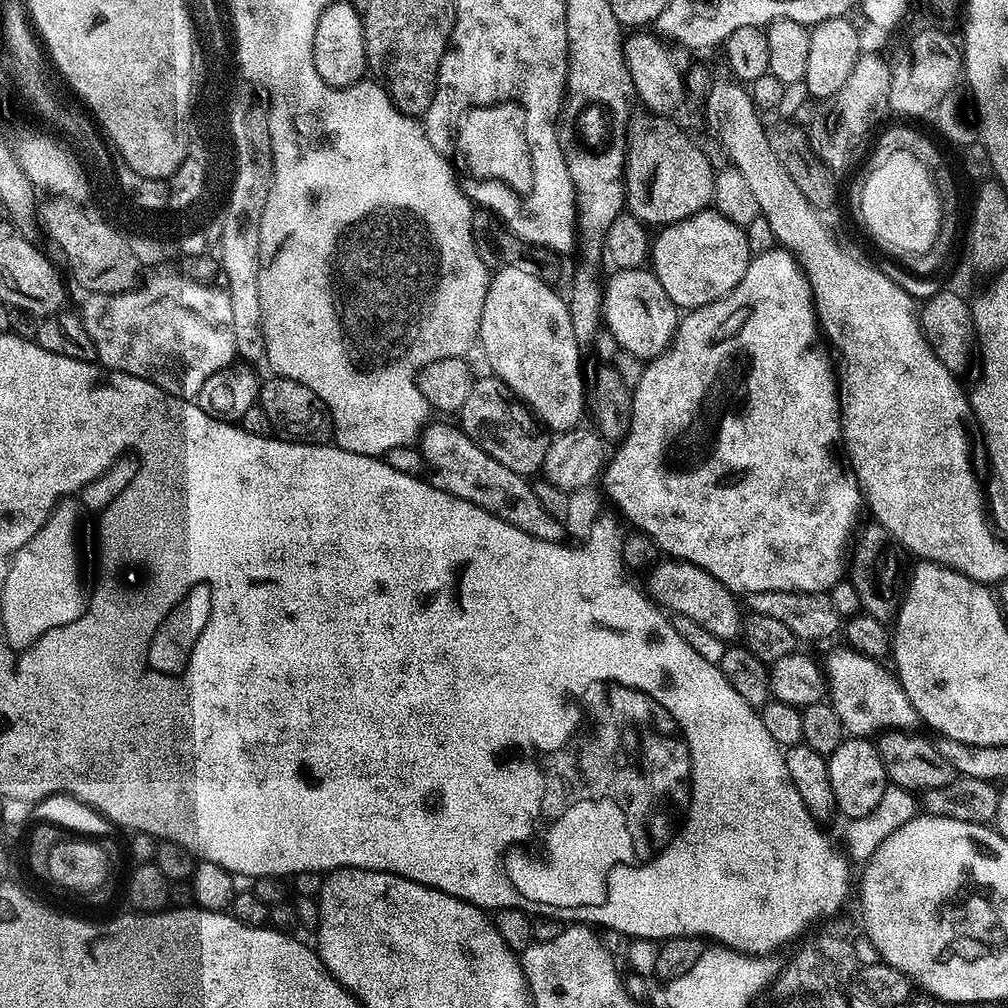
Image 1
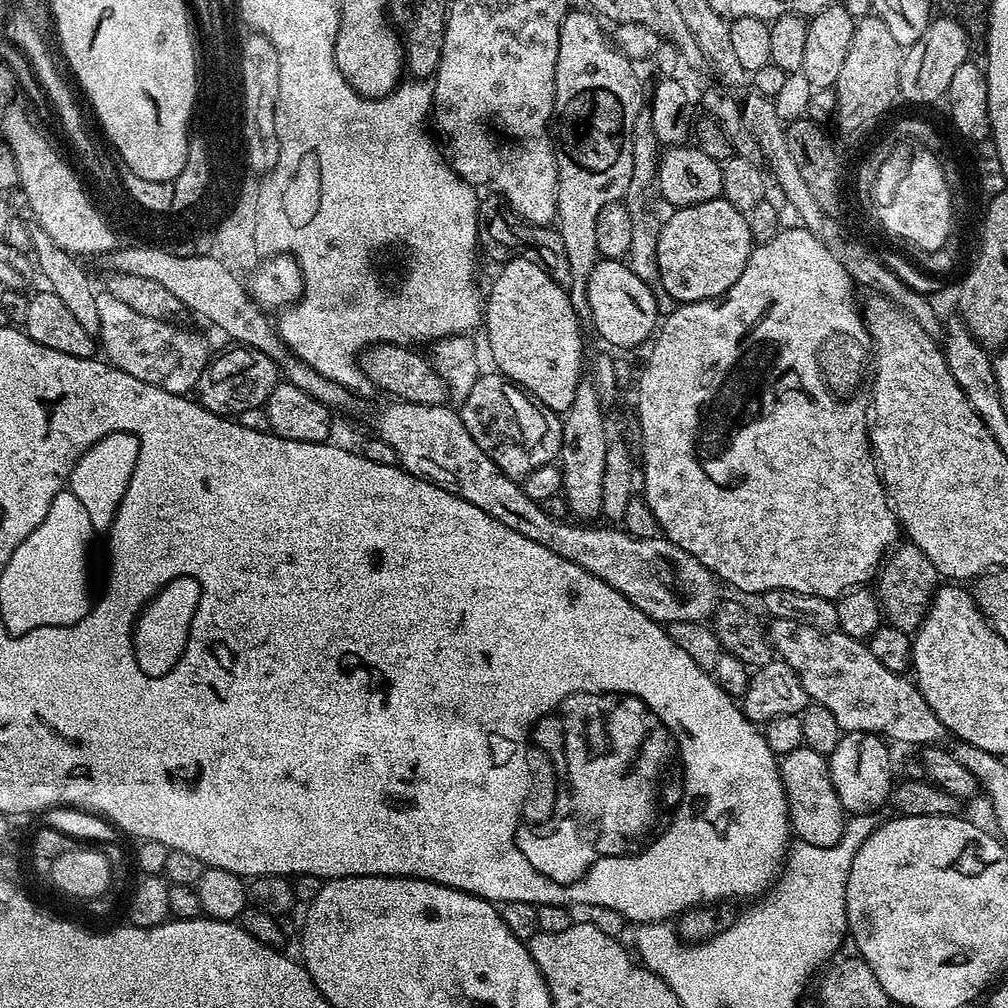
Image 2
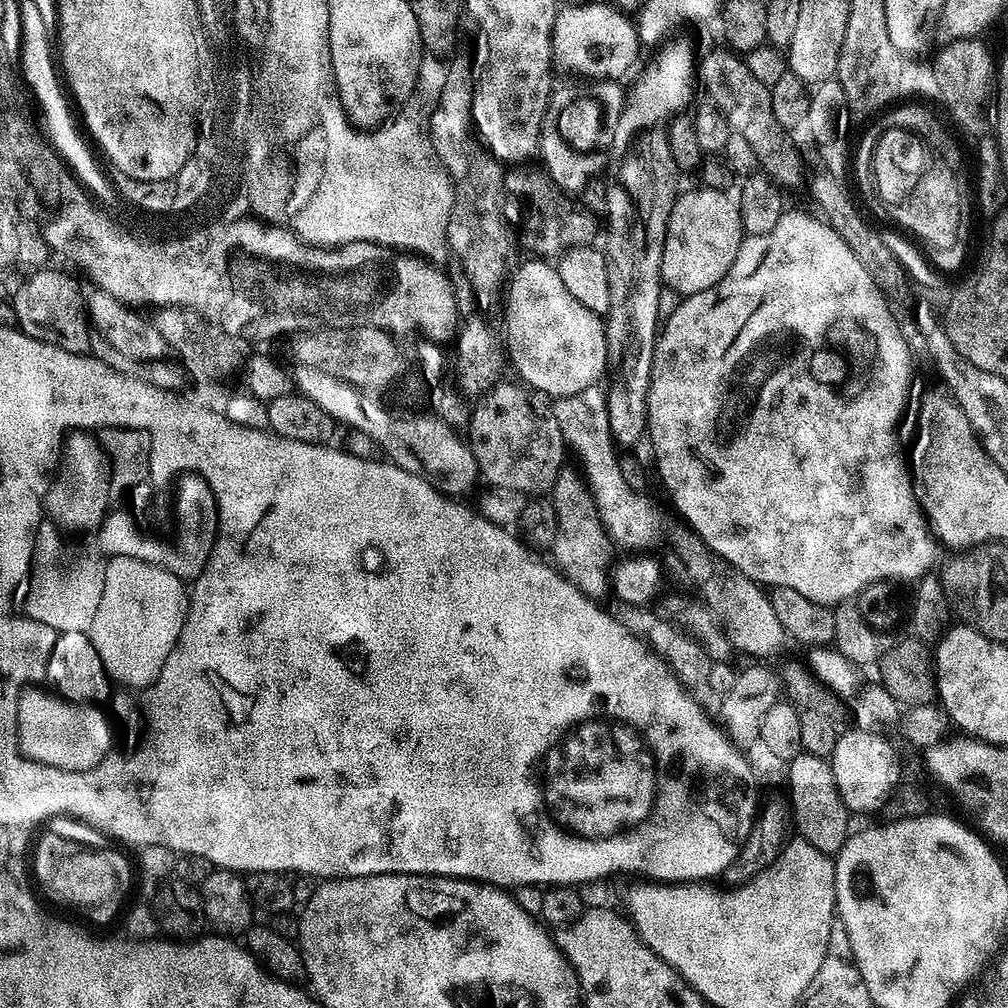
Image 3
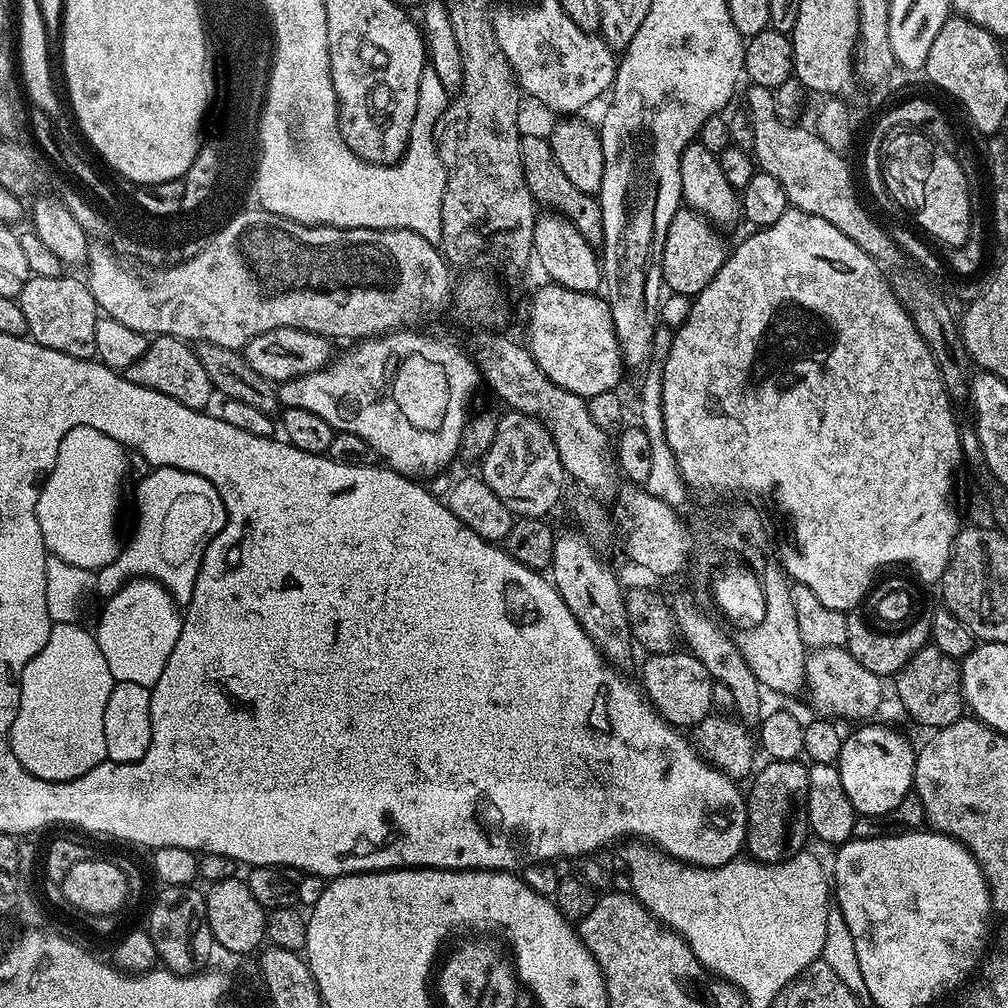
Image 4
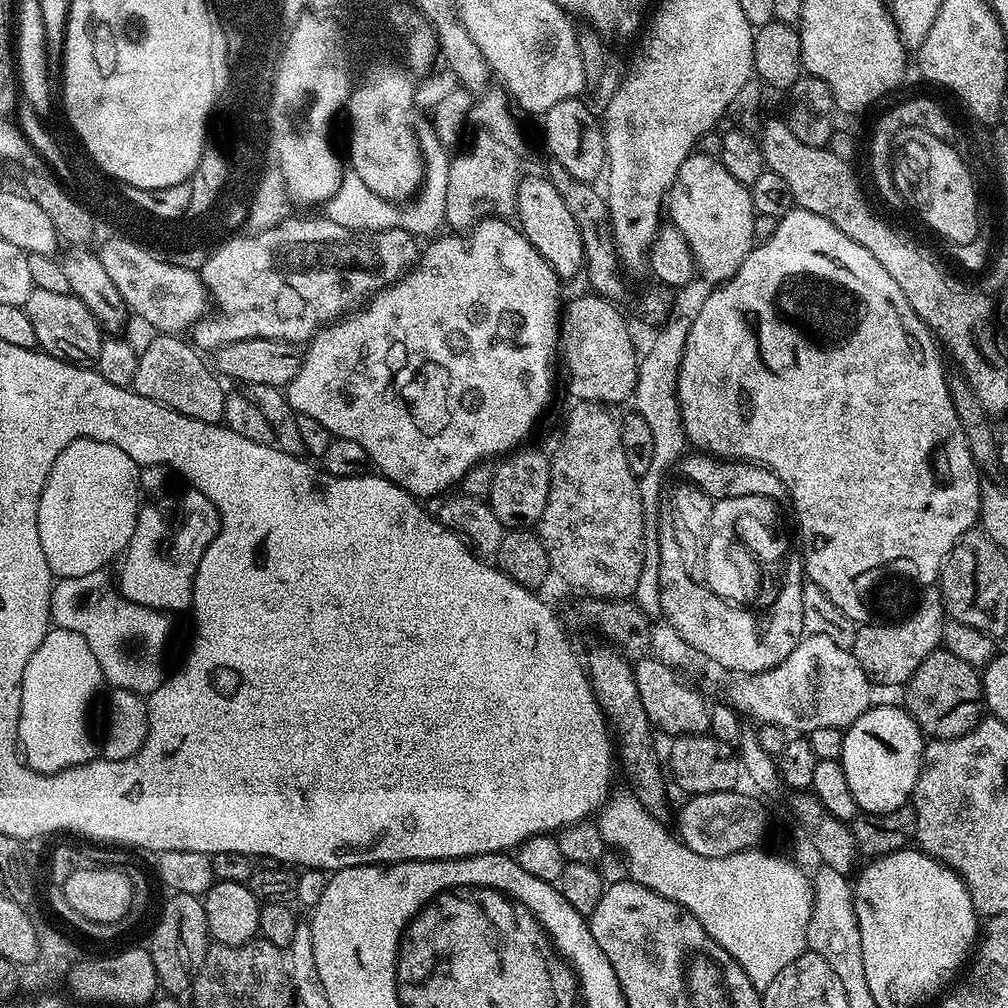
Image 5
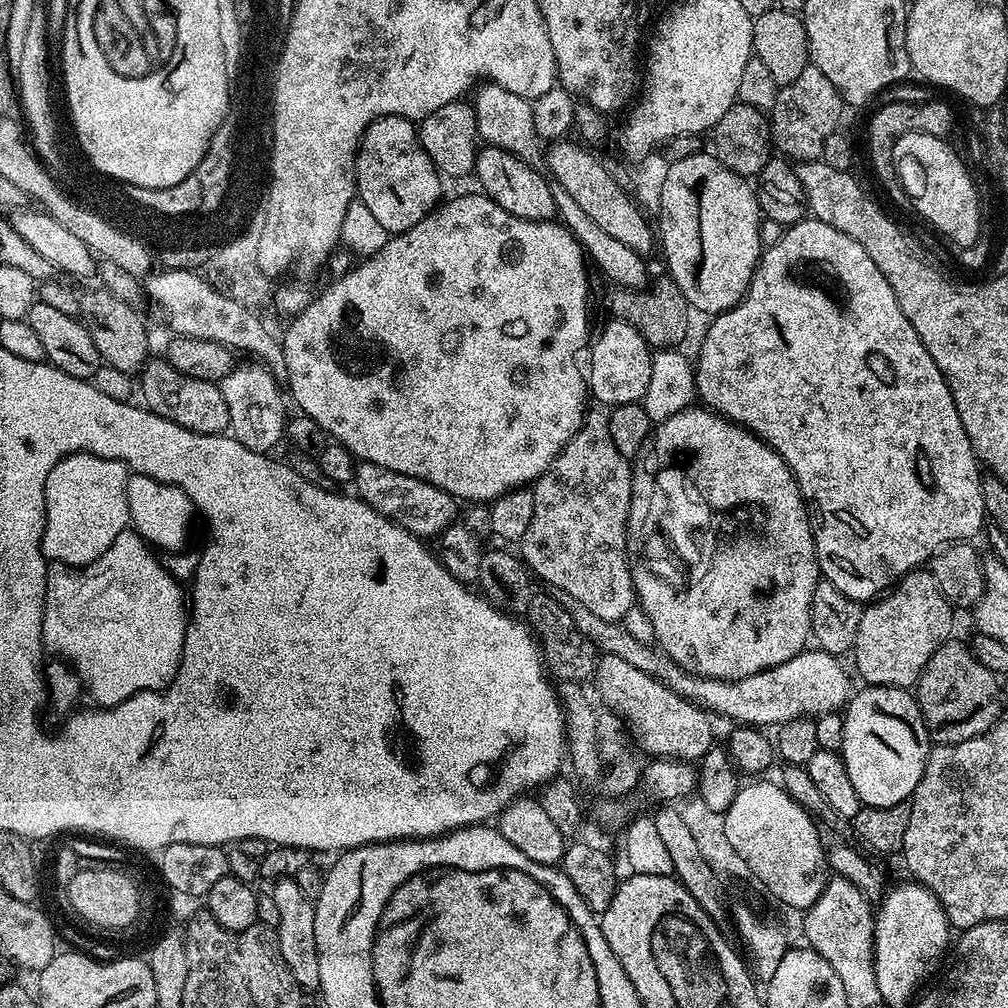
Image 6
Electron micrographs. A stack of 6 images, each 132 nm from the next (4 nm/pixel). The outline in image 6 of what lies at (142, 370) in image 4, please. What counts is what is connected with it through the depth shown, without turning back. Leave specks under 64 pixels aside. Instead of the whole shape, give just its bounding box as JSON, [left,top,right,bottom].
[138,358,230,436]

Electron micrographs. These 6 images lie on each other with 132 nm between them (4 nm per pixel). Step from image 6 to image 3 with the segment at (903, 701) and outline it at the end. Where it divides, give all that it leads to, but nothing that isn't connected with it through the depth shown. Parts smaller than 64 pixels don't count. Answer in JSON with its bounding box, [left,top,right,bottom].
[830,728,902,814]

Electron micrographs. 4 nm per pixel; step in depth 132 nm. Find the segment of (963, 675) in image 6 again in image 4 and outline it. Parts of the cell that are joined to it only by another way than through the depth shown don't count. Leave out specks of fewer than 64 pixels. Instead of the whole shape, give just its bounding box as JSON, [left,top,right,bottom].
[894,646,965,730]

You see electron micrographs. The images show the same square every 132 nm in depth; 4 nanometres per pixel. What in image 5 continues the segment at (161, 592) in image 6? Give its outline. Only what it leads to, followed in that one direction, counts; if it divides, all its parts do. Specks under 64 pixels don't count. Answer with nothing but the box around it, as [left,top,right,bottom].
[51,569,172,695]

